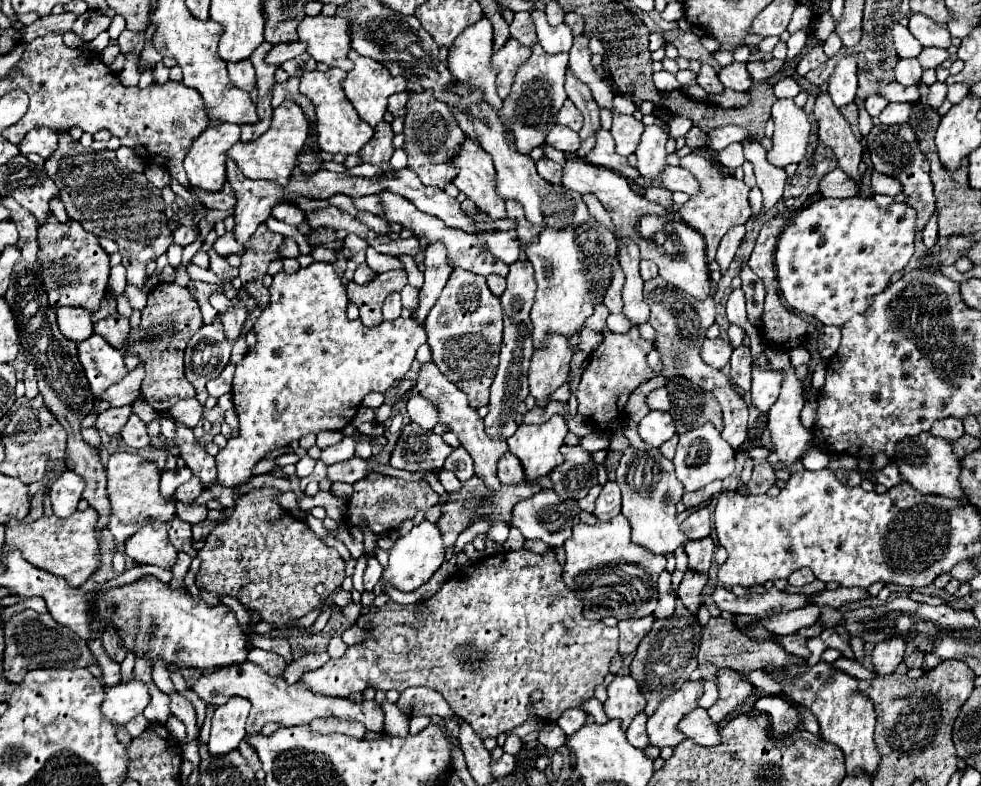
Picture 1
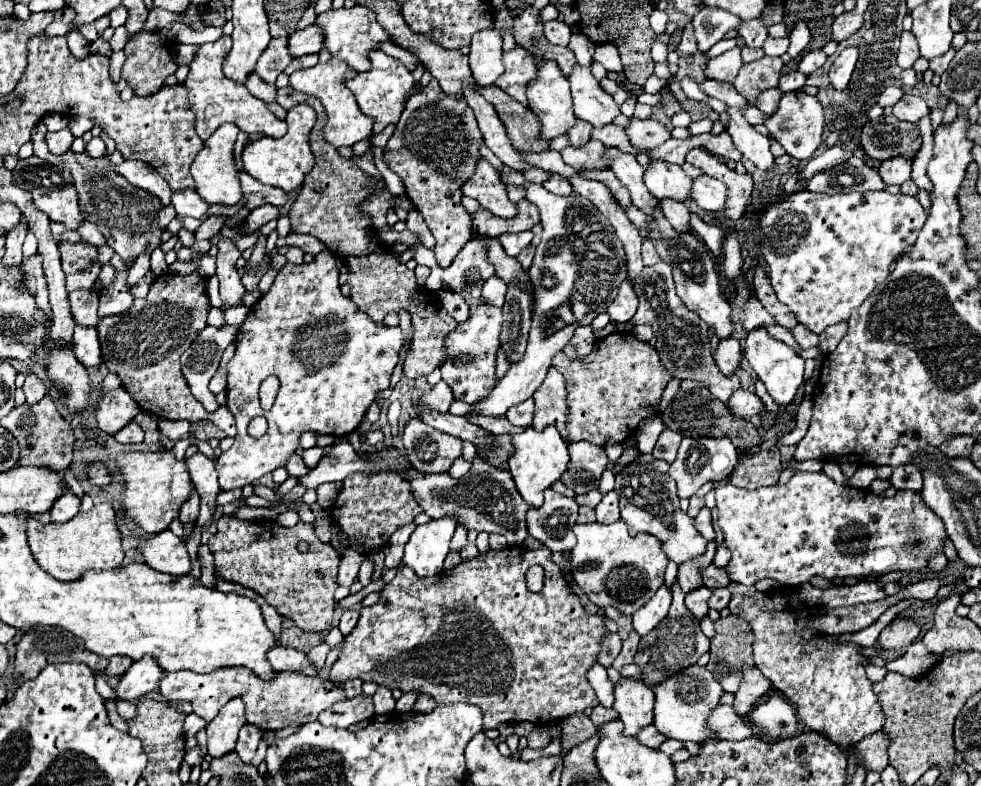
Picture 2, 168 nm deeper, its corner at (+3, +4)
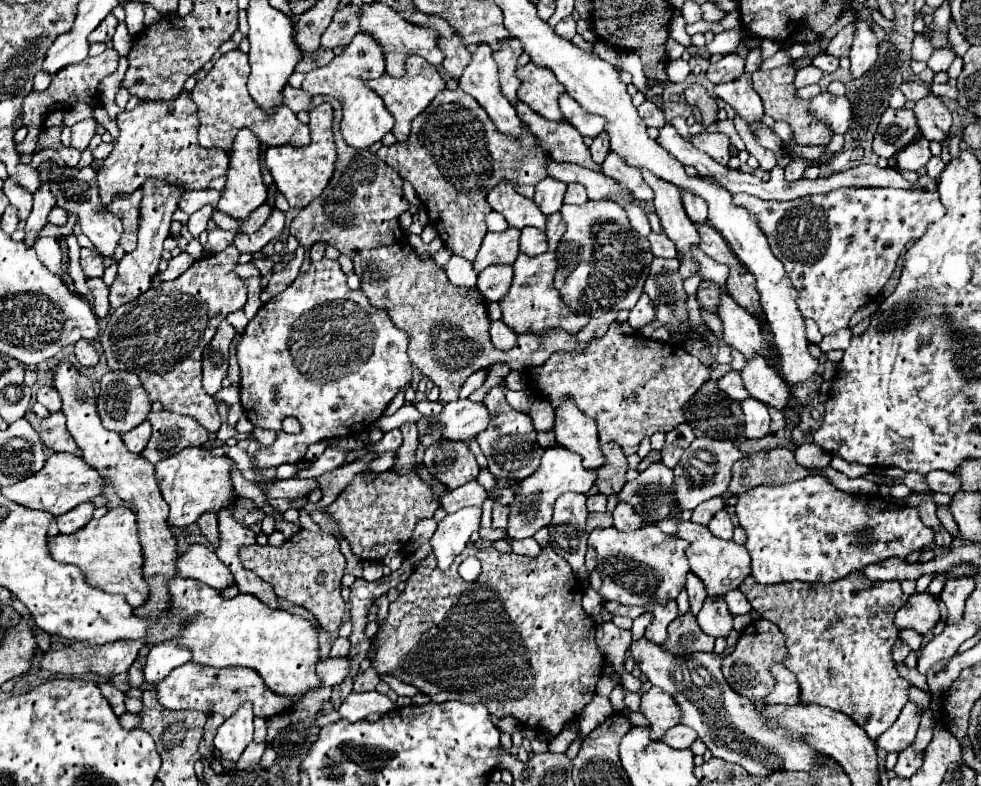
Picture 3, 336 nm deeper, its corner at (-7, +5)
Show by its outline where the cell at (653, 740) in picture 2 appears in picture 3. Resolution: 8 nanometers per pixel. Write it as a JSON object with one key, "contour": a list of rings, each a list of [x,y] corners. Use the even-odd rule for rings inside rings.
{"contour":[[[676,725],[676,727],[668,729],[662,743],[670,745],[674,749],[688,749],[696,739],[698,739],[698,735],[694,729],[688,729],[686,725]]]}

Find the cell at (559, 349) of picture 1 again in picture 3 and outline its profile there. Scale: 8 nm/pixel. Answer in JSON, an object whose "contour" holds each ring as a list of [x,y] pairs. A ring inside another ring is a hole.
{"contour":[[[566,399],[556,411],[556,441],[558,445],[564,445],[568,451],[578,453],[584,457],[584,467],[598,469],[604,465],[606,457],[600,451],[598,443],[598,427],[596,421],[588,419],[574,401]]]}

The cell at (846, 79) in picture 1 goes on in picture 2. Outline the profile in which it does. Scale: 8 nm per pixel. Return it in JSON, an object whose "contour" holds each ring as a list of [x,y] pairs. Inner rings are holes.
{"contour":[[[844,48],[840,52],[840,56],[836,56],[836,60],[828,72],[832,88],[844,90],[848,86],[850,76],[852,76],[854,66],[856,66],[856,60],[858,60],[858,48]]]}

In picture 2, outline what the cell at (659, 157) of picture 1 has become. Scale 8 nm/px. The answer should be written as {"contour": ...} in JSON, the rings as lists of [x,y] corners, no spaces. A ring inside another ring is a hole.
{"contour":[[[650,158],[650,164],[644,170],[644,182],[654,198],[686,200],[690,192],[690,178],[682,172],[682,168],[658,158]]]}

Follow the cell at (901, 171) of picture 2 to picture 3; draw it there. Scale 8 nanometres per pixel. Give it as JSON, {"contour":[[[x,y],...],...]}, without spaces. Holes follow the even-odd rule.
{"contour":[[[918,137],[918,141],[914,141],[912,145],[904,147],[896,155],[896,163],[898,163],[900,169],[920,171],[930,161],[930,157],[932,157],[932,153],[930,153],[930,141],[926,137]]]}

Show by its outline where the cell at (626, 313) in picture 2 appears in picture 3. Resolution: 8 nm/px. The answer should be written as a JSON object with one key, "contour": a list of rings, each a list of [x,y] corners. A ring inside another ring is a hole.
{"contour":[[[642,293],[642,297],[638,299],[638,303],[634,305],[634,309],[630,311],[630,319],[628,323],[638,331],[640,327],[652,323],[656,319],[656,307],[654,303],[650,301],[650,297],[646,293]]]}

